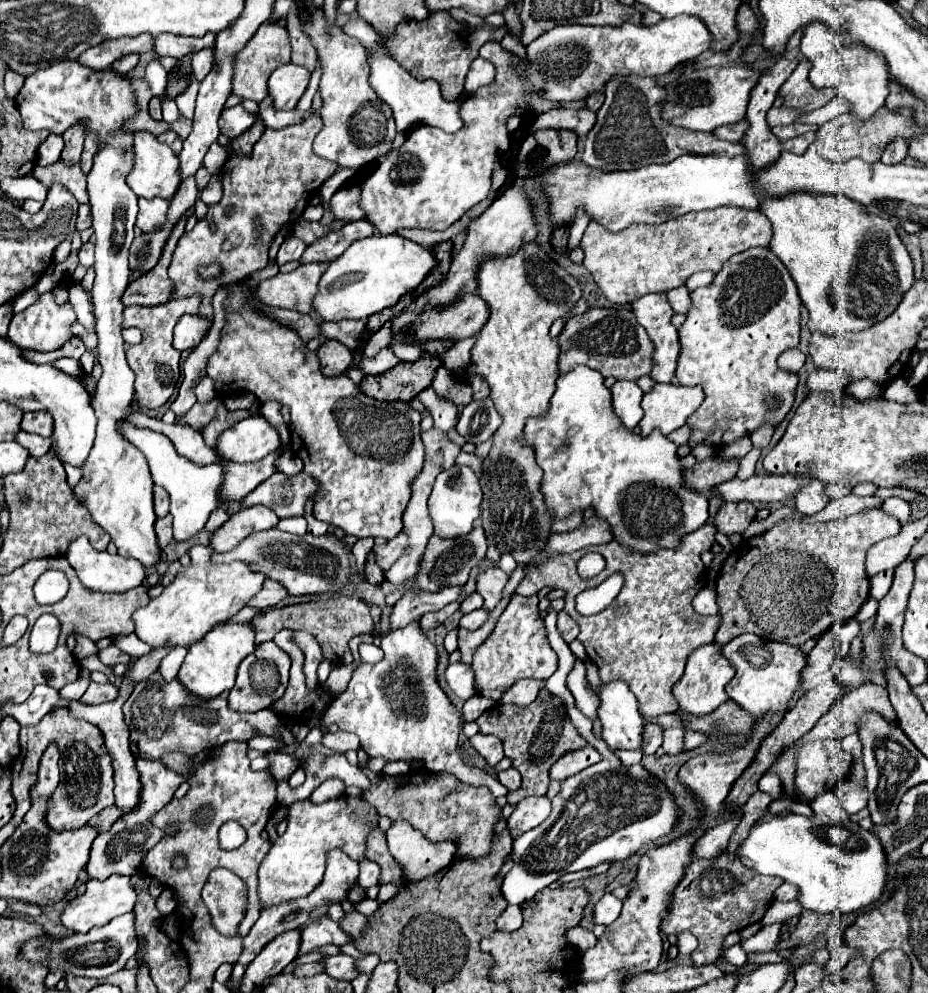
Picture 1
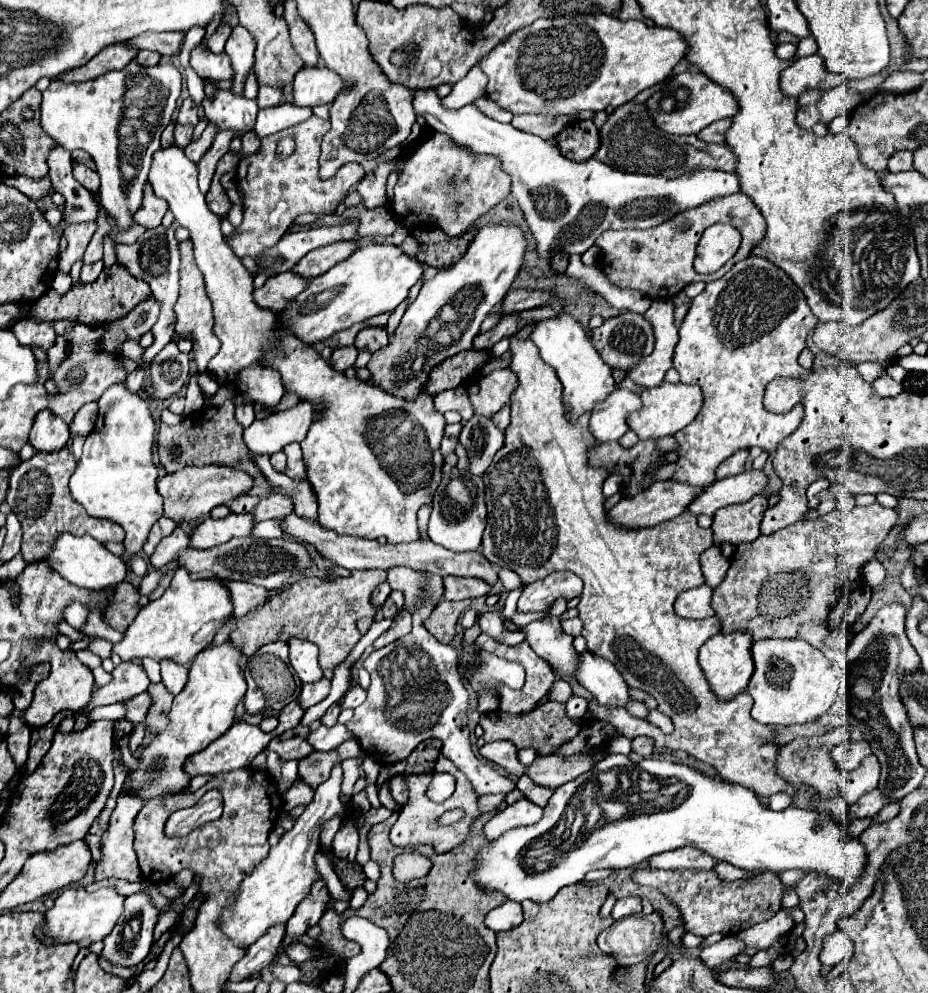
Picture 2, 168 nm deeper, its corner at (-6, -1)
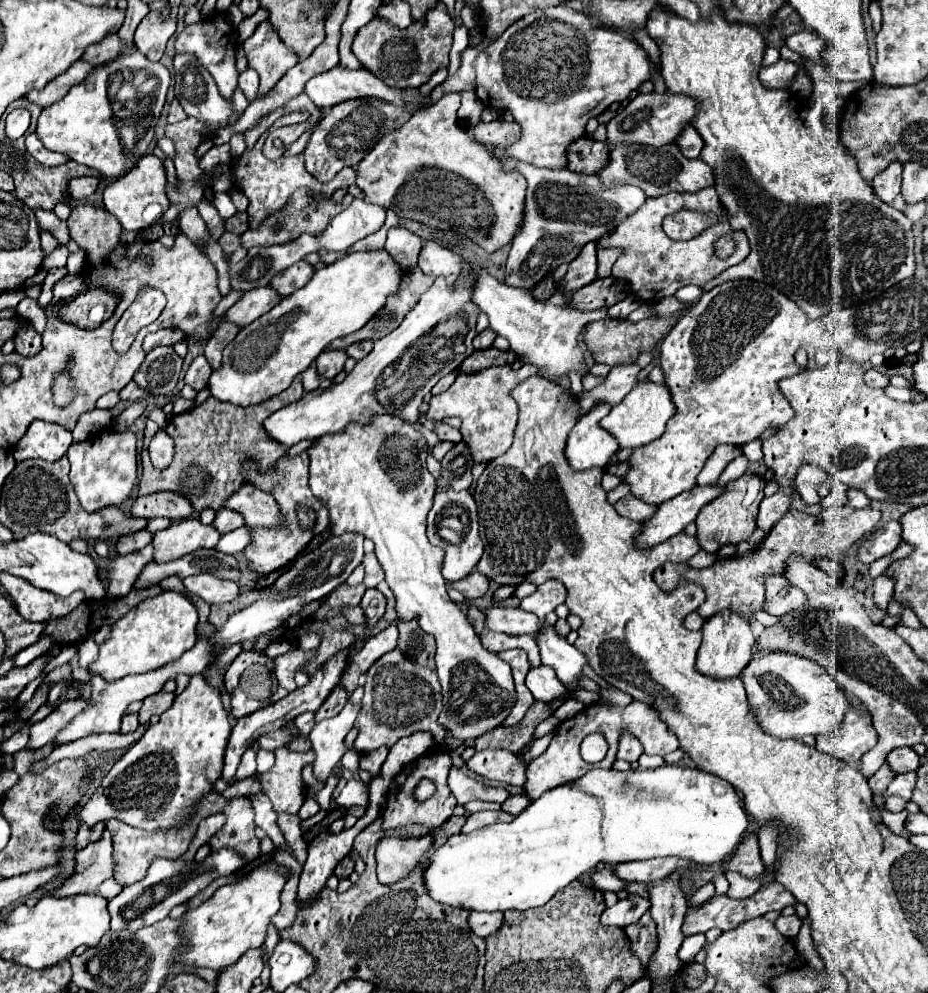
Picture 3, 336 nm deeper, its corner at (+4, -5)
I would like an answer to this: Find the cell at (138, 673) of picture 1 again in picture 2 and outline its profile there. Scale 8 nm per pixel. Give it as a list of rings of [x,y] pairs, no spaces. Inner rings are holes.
[[[120,662],[112,672],[112,682],[104,688],[98,688],[92,694],[92,702],[84,710],[92,708],[92,706],[106,706],[106,704],[128,700],[132,696],[146,692],[148,686],[150,686],[148,674],[140,664]]]

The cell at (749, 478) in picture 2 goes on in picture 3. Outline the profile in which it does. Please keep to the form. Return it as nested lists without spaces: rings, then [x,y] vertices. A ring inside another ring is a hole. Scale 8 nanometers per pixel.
[[[696,486],[694,490],[688,490],[680,494],[678,498],[672,498],[656,508],[650,520],[642,524],[640,534],[634,538],[636,548],[648,548],[656,546],[674,534],[682,532],[686,524],[694,522],[700,508],[706,506],[710,500],[714,500],[718,494],[722,494],[724,488],[720,486]]]

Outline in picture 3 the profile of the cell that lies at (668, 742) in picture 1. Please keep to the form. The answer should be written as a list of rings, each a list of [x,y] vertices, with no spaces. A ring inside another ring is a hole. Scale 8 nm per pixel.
[[[632,700],[628,706],[620,708],[620,706],[608,706],[608,704],[596,702],[596,704],[586,706],[574,718],[563,721],[555,731],[554,738],[552,738],[548,748],[546,748],[546,752],[528,764],[526,782],[524,782],[524,790],[526,790],[528,798],[536,800],[546,790],[552,790],[552,788],[556,788],[560,784],[568,784],[568,782],[584,776],[592,768],[612,768],[612,764],[616,760],[618,736],[620,736],[622,730],[630,730],[634,736],[638,736],[638,740],[646,748],[646,754],[666,756],[668,752],[674,752],[674,750],[680,748],[680,742],[678,742],[676,734],[666,726],[666,722],[660,720],[658,710],[652,708],[650,704]],[[592,732],[602,732],[604,738],[608,740],[608,746],[610,746],[606,758],[602,762],[598,762],[598,764],[588,764],[580,756],[580,744],[582,744],[584,736],[588,736]]]

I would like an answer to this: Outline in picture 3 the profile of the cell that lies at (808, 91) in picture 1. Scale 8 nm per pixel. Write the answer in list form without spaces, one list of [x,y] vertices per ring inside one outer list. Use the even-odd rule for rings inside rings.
[[[778,60],[776,64],[768,66],[768,68],[762,68],[758,72],[758,78],[762,82],[764,88],[780,88],[780,90],[788,90],[794,76],[798,72],[798,64],[792,64],[792,62],[786,62],[786,60]]]

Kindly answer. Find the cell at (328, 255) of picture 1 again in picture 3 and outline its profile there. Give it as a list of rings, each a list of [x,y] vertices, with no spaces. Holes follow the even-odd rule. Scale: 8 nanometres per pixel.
[[[302,260],[302,262],[292,264],[290,268],[278,272],[270,280],[270,288],[278,290],[278,294],[284,298],[284,296],[296,292],[298,288],[302,288],[312,278],[312,274],[314,274],[314,268]]]

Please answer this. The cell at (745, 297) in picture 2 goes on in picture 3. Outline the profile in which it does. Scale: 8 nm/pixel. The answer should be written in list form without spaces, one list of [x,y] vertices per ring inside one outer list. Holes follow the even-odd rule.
[[[726,282],[704,292],[698,304],[680,318],[660,344],[660,368],[676,414],[668,420],[666,432],[658,440],[632,450],[628,472],[622,478],[622,482],[630,486],[632,496],[646,504],[660,506],[696,486],[696,476],[716,446],[744,446],[760,438],[768,426],[782,428],[794,416],[794,410],[782,396],[778,382],[804,372],[804,368],[794,362],[794,354],[800,348],[800,332],[806,322],[806,314],[790,298],[764,282]]]

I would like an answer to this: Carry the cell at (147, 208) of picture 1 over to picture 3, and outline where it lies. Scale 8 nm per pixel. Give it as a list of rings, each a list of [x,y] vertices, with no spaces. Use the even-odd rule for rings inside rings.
[[[154,154],[142,156],[128,174],[110,182],[104,190],[104,208],[122,222],[124,230],[138,232],[142,228],[156,224],[162,218],[162,214],[168,210],[168,206],[170,206],[170,202],[166,196],[164,162]]]

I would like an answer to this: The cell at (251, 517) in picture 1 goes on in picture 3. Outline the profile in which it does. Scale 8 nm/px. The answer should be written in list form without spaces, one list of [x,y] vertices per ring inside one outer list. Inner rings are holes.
[[[198,518],[172,522],[168,528],[154,532],[154,562],[172,562],[200,548],[214,548],[220,540],[218,530],[200,524]]]

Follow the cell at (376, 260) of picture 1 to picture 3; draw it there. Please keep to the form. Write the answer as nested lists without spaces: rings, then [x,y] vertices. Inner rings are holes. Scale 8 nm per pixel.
[[[386,250],[354,252],[336,260],[330,266],[316,270],[304,288],[282,298],[270,312],[244,326],[238,332],[238,336],[224,348],[222,366],[212,372],[208,382],[210,394],[222,402],[230,402],[242,408],[262,404],[278,396],[294,382],[298,374],[302,374],[316,360],[320,352],[326,350],[326,346],[332,340],[344,338],[360,330],[384,306],[386,298],[398,290],[402,276],[402,268],[392,260],[392,256]]]

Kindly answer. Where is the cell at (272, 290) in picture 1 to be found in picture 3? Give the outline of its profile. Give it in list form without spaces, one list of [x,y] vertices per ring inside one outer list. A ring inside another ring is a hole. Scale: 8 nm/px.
[[[270,286],[254,288],[246,292],[232,308],[228,308],[224,316],[228,322],[244,328],[248,322],[254,322],[256,318],[260,318],[278,302],[280,302],[280,296],[274,290],[270,290]]]

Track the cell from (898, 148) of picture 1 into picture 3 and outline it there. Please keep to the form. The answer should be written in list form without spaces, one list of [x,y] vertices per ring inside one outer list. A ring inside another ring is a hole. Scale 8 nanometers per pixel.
[[[892,162],[886,170],[882,170],[874,180],[872,180],[872,190],[874,194],[886,202],[892,204],[896,194],[900,194],[900,178],[902,178],[902,164]]]

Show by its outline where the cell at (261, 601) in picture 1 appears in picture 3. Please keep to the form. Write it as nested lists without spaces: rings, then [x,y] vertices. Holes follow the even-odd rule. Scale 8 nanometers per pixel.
[[[198,574],[184,578],[184,586],[188,592],[198,594],[208,604],[226,604],[238,596],[238,584],[232,580],[216,578],[214,574]]]

